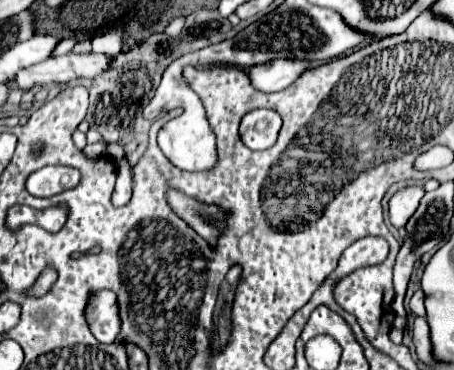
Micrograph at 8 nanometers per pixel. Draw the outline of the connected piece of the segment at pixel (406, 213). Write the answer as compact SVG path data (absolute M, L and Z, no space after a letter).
M420 183L398 189L390 199L390 223L394 227L404 227L406 221L412 217L412 213L418 209L422 197L424 197L424 187Z

